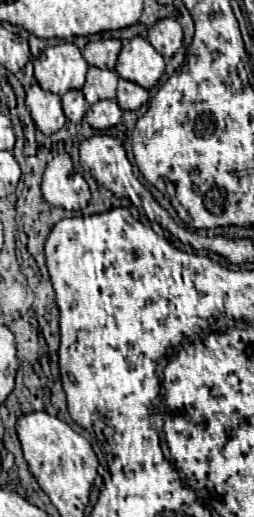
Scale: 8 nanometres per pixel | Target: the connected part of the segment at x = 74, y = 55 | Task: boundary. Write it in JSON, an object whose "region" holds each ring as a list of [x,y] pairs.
{"region":[[[58,43],[46,47],[34,61],[34,77],[42,89],[66,93],[66,89],[82,89],[88,63],[74,43]]]}

